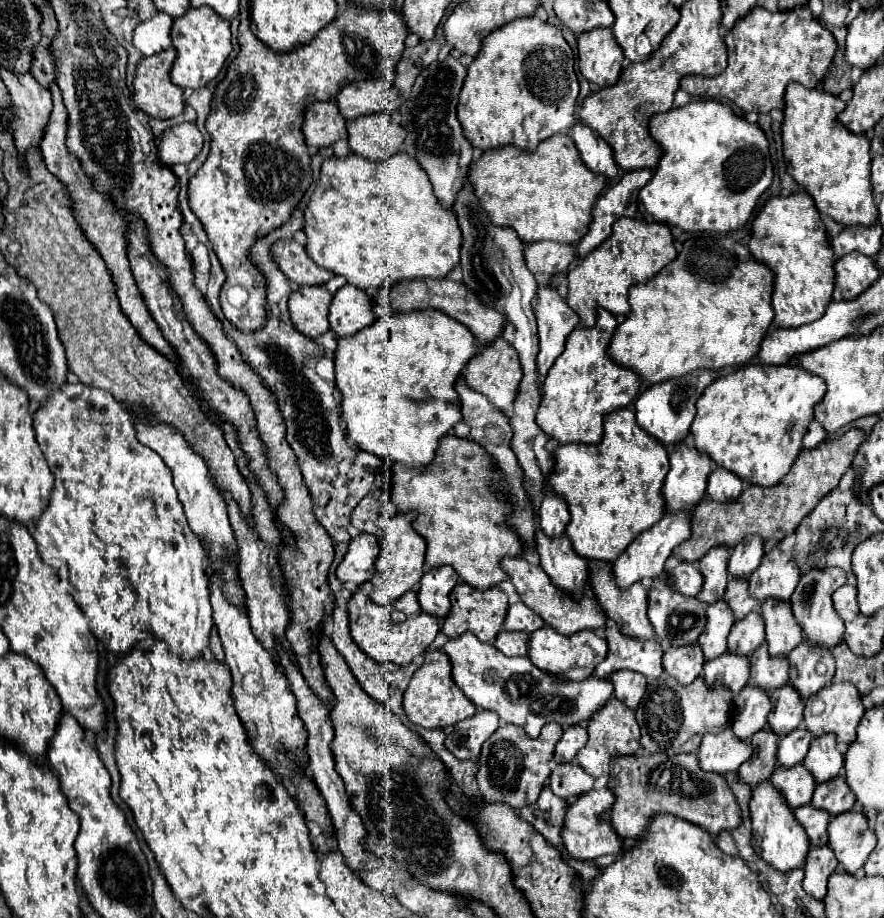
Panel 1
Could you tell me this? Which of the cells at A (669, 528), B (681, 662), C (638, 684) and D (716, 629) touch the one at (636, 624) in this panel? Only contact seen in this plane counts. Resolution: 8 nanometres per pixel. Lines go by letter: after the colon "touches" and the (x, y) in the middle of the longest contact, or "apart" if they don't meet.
A: touches (615, 582)
B: apart
C: apart
D: apart

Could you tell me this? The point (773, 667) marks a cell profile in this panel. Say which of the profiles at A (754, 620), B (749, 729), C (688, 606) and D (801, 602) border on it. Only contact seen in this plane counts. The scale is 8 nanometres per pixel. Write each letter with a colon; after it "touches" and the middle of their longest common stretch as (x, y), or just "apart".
A: touches (756, 648)
B: touches (758, 688)
C: apart
D: apart

